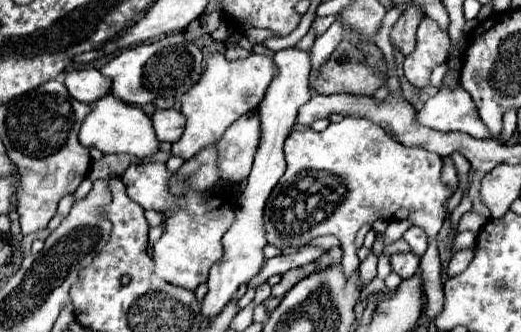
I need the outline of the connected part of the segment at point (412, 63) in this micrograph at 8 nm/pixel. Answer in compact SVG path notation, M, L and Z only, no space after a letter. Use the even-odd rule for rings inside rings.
M423 17L417 27L417 47L403 63L407 81L419 89L427 87L431 71L449 59L449 45L447 31L443 31L433 19Z

